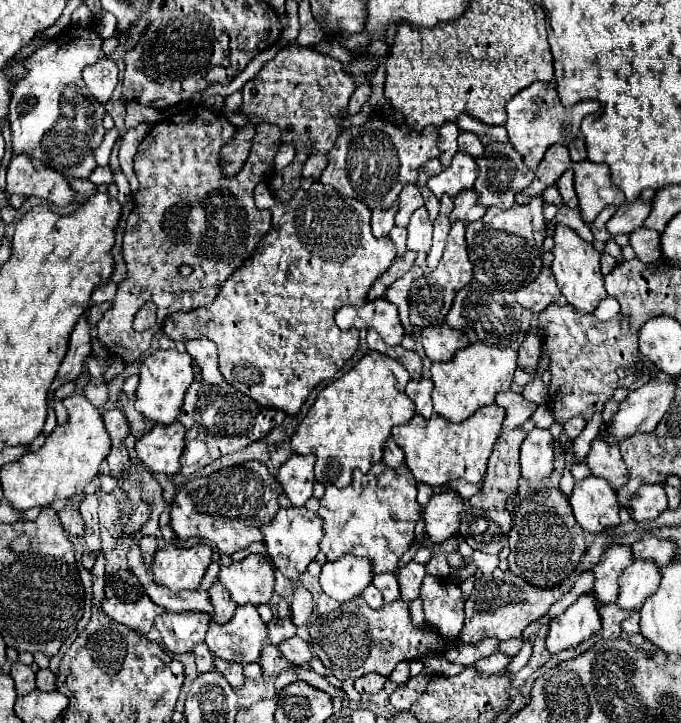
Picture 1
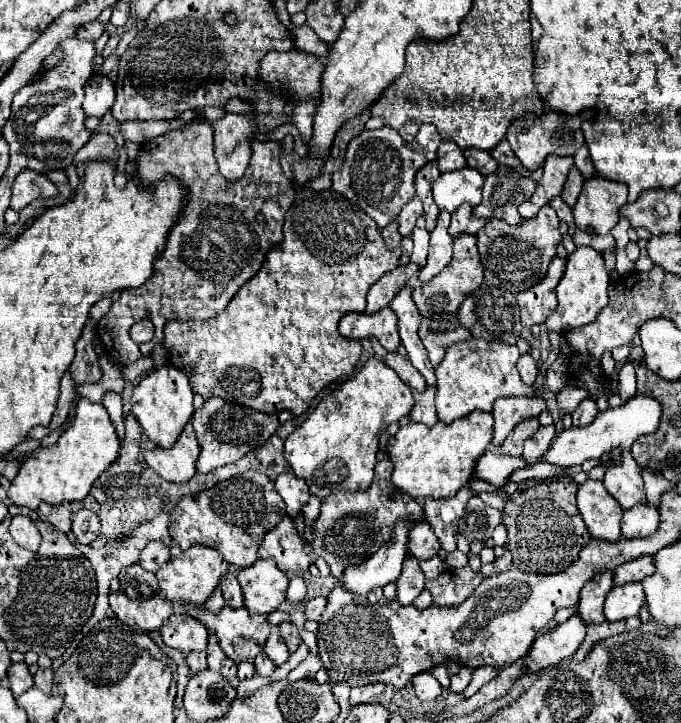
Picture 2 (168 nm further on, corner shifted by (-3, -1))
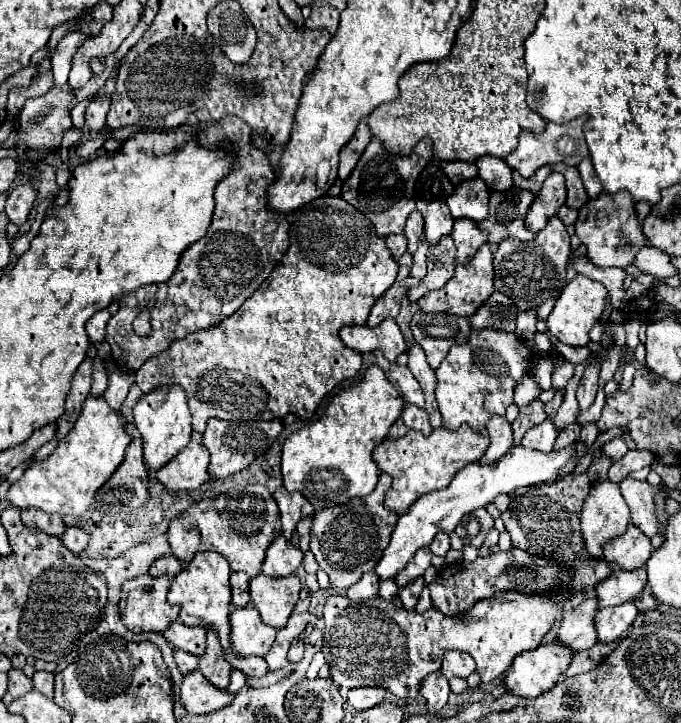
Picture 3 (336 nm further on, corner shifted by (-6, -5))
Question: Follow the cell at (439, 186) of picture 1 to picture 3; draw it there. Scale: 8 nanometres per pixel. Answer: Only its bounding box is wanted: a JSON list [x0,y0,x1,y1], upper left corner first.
[448,177,490,223]

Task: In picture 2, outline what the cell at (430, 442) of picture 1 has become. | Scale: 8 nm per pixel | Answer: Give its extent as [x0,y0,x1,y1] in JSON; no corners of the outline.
[387,409,493,499]

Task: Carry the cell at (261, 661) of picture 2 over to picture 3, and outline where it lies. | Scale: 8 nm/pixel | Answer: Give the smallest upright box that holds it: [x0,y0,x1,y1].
[168,553,268,677]

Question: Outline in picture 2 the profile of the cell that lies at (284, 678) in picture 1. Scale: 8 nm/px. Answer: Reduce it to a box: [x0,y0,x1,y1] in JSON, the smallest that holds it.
[287,655,323,683]

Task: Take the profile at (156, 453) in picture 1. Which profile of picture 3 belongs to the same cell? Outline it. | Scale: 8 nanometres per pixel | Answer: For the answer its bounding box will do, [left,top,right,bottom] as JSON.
[156,433,210,491]

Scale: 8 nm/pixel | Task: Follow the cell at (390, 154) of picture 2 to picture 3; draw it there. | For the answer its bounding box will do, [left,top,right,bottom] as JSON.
[342,139,422,237]

